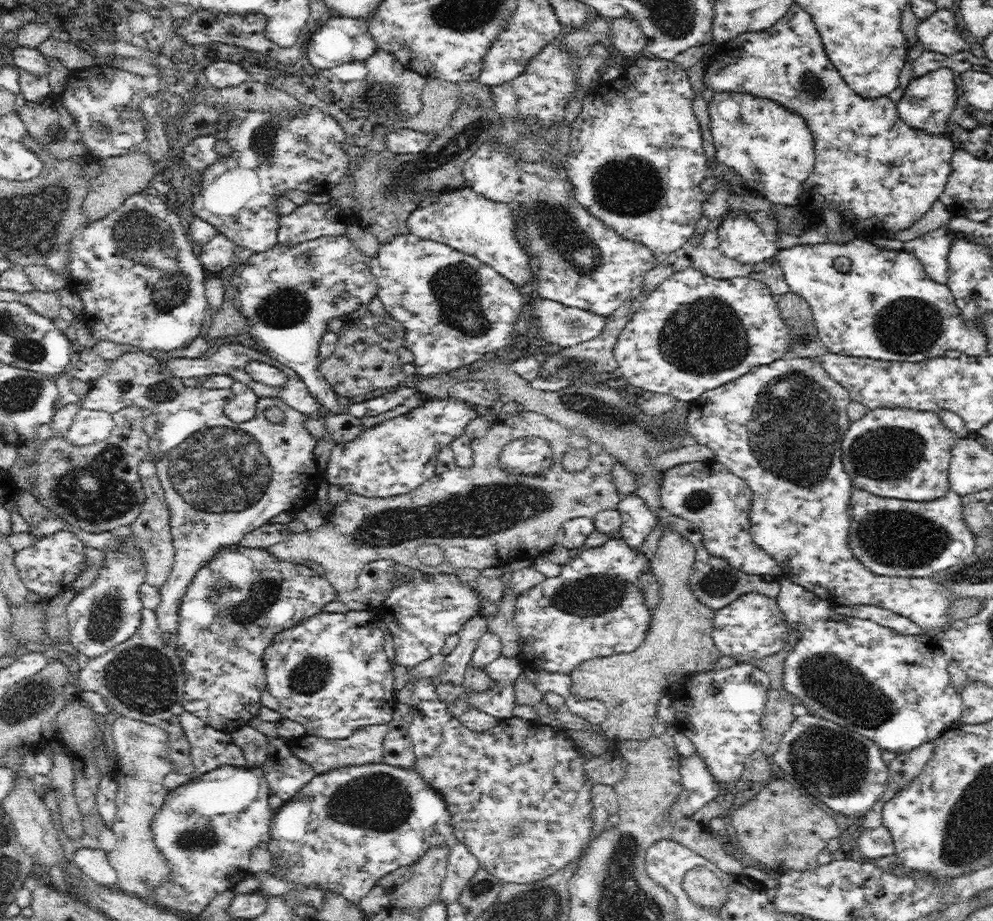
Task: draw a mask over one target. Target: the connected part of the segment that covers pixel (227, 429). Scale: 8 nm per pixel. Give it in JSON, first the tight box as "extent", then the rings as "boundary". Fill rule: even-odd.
{"extent":[80,352,322,632],"boundary":[[[133,352],[123,354],[116,358],[116,360],[112,360],[108,373],[98,381],[92,382],[89,392],[80,399],[80,408],[85,408],[86,410],[102,410],[104,412],[109,412],[111,415],[131,404],[138,405],[144,408],[145,411],[152,410],[158,413],[158,426],[154,437],[160,442],[160,453],[154,460],[156,462],[157,475],[159,476],[161,487],[165,492],[164,498],[171,514],[169,521],[175,548],[172,570],[170,571],[168,578],[164,581],[164,584],[159,586],[162,601],[155,610],[158,615],[158,623],[161,624],[161,627],[165,629],[166,632],[176,630],[178,626],[178,611],[180,610],[180,605],[182,604],[184,596],[186,596],[186,592],[188,592],[188,588],[190,588],[190,584],[193,583],[194,576],[196,576],[197,572],[200,571],[201,568],[204,568],[206,564],[217,555],[217,552],[220,551],[221,548],[235,545],[245,534],[252,532],[252,530],[256,530],[261,524],[266,523],[267,520],[270,520],[273,516],[279,515],[281,512],[289,512],[290,514],[296,515],[299,511],[302,511],[305,507],[314,502],[318,485],[322,479],[322,472],[318,470],[315,456],[312,456],[312,448],[314,448],[314,446],[316,447],[317,443],[316,438],[314,438],[314,436],[310,434],[310,430],[306,428],[306,418],[308,417],[308,414],[302,414],[302,412],[298,412],[298,410],[293,410],[291,406],[284,404],[279,398],[257,397],[254,416],[245,424],[236,424],[235,422],[232,422],[224,412],[226,403],[229,400],[232,400],[233,396],[234,393],[231,388],[206,389],[201,388],[200,386],[188,388],[184,386],[182,380],[172,377],[172,375],[166,371],[162,371],[160,361],[143,352]],[[272,406],[276,406],[276,408],[282,410],[282,414],[284,414],[284,420],[282,420],[282,422],[270,422],[266,417],[266,410],[272,408]]]}

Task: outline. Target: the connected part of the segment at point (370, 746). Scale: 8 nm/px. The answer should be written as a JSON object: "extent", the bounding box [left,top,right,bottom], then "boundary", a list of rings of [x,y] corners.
{"extent":[290,725,387,775],"boundary":[[[369,725],[368,727],[357,728],[346,738],[328,739],[323,736],[302,735],[290,740],[290,752],[298,758],[307,762],[316,775],[327,770],[340,768],[346,765],[361,765],[368,763],[382,763],[382,741],[384,740],[387,728],[385,725]]]}

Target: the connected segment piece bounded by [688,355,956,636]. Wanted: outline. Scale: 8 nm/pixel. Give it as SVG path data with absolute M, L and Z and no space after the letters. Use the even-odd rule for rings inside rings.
M789 355L787 358L776 360L772 364L762 364L753 367L747 374L740 376L738 380L730 381L718 388L703 392L696 400L700 410L700 420L690 420L690 433L692 433L693 442L708 446L714 452L714 458L725 464L736 476L743 478L752 490L752 508L750 508L750 522L752 538L754 542L764 549L780 565L782 578L790 579L794 584L799 584L802 588L813 592L822 600L828 600L830 604L842 606L856 605L876 605L887 608L898 613L900 616L906 616L912 622L918 624L921 632L932 636L942 632L946 626L952 623L952 606L956 599L955 592L949 588L949 585L942 583L936 577L891 577L888 575L877 575L868 570L854 555L850 548L850 526L853 513L850 510L850 497L853 486L853 480L844 469L844 463L841 459L841 445L844 433L850 426L851 421L847 415L847 408L851 398L849 392L838 382L835 382L822 366L819 357L796 357Z

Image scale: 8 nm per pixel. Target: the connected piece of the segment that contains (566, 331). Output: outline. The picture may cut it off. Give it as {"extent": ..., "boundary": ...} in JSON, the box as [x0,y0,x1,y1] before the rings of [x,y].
{"extent":[532,299,607,348],"boundary":[[[536,299],[532,307],[540,339],[561,348],[577,346],[602,335],[607,318],[578,308],[566,308],[548,299]]]}

